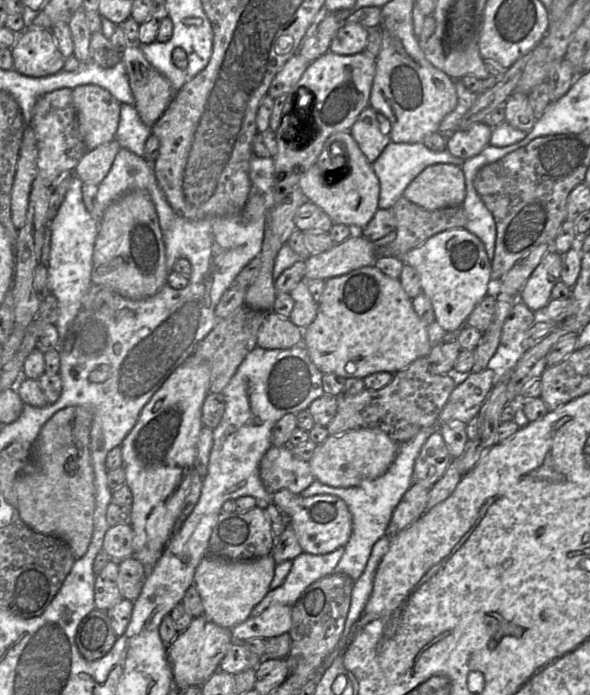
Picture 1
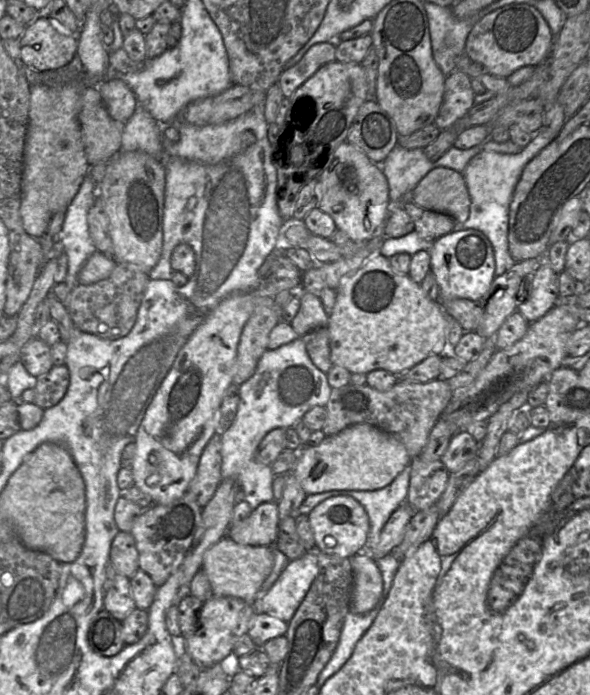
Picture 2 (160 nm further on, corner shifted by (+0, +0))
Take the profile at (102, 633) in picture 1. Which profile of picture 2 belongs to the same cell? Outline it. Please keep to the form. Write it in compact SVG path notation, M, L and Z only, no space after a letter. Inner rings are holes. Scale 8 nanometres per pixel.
M102 609L89 626L88 642L95 653L105 657L115 656L126 646L121 622Z

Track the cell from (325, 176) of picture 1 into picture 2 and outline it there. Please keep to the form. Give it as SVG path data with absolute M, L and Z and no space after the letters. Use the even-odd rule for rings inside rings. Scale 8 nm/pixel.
M347 141L337 146L317 176L317 199L317 207L333 219L337 229L357 243L372 239L391 211L388 182L381 163L373 163Z

